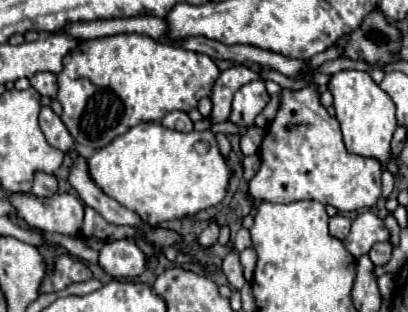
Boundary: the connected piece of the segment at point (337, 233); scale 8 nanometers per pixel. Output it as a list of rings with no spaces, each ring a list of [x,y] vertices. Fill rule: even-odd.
[[[334,215],[330,217],[330,235],[336,239],[344,239],[350,233],[350,219],[346,219],[344,215]]]

